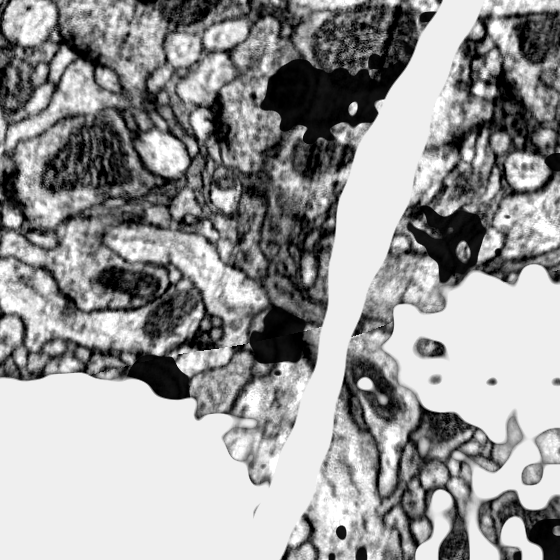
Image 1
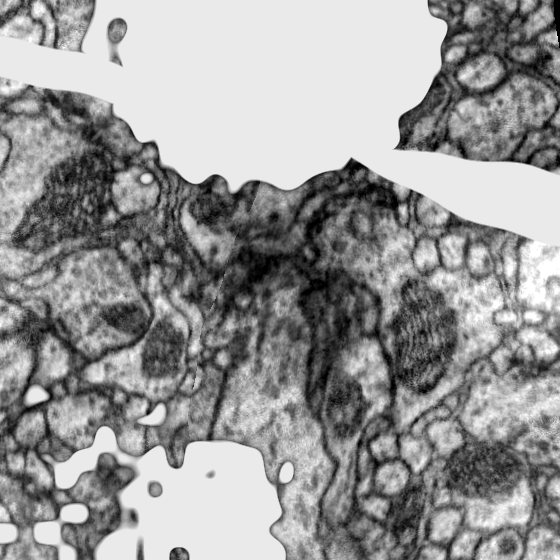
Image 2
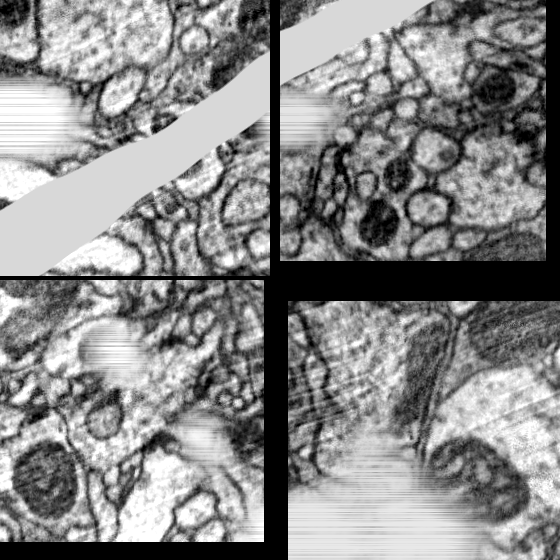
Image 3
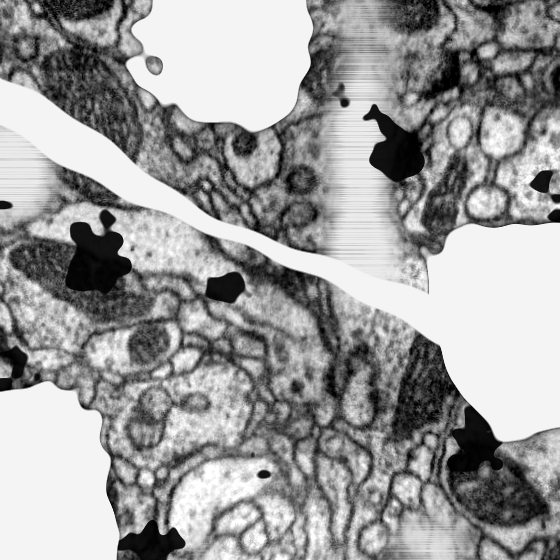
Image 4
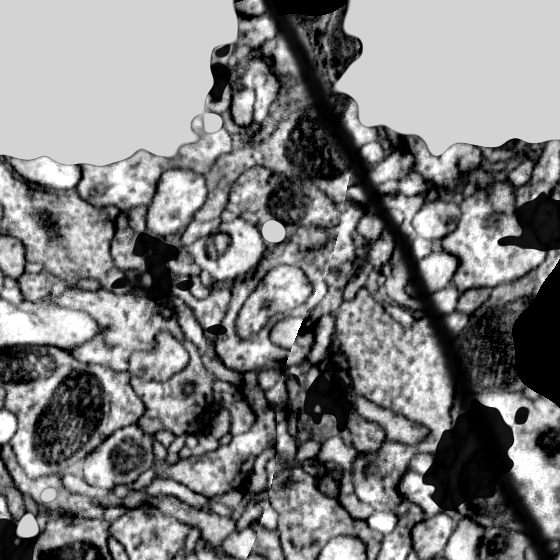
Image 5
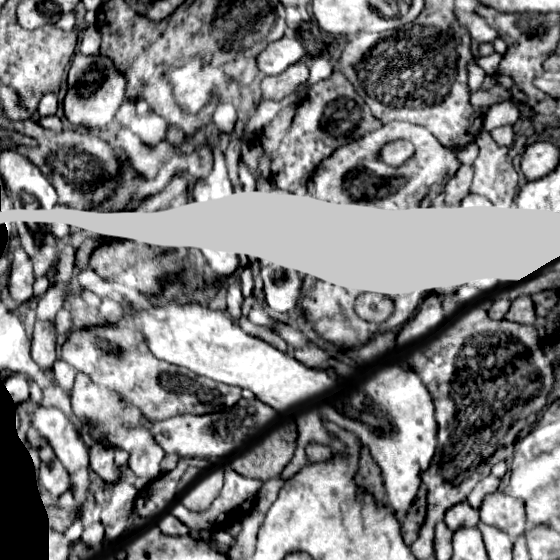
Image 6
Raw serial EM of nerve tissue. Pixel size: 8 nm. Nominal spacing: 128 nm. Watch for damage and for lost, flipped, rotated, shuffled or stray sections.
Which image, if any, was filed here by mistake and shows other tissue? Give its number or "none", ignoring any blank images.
none

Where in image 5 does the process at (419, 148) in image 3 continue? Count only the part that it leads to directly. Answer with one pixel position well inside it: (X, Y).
(435, 221)

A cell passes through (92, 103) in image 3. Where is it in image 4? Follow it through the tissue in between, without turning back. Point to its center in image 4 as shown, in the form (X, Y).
(182, 148)

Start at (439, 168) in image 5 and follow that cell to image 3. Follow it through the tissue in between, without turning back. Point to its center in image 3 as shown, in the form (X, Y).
(440, 52)

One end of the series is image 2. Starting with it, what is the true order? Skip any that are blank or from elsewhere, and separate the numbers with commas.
2, 1, 6, 4, 3, 5

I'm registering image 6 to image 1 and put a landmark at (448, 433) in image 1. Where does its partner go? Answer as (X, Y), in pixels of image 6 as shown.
(472, 467)

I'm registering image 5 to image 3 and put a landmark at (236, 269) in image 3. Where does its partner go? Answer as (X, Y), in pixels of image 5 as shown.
(264, 358)

